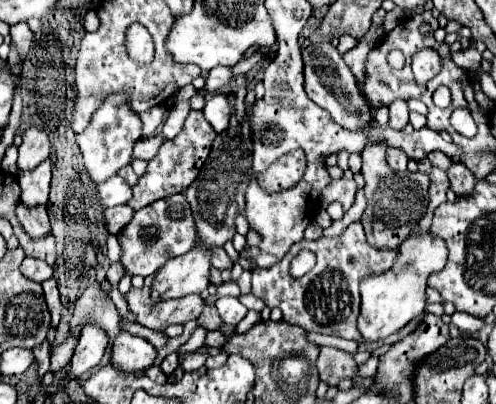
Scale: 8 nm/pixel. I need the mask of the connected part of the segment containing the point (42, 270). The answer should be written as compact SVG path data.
M24 258L24 262L22 262L22 274L28 280L42 282L42 280L46 280L46 278L52 276L52 266L48 266L44 260L38 260L38 258Z

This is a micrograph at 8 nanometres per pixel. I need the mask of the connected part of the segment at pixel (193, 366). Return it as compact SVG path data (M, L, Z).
M192 352L192 354L188 354L182 362L180 362L180 368L182 370L198 370L198 368L202 368L204 366L204 362L206 362L206 354L200 354L200 352Z

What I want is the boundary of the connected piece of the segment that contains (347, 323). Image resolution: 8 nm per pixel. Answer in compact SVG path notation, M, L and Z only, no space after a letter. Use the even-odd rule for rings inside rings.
M354 222L344 230L344 234L340 234L336 238L322 236L320 240L314 240L314 242L300 240L272 268L254 270L252 272L252 294L256 298L264 300L264 304L268 308L274 308L274 306L280 308L286 322L298 324L300 328L304 328L308 332L320 332L320 334L330 334L330 336L340 336L346 340L362 342L362 336L356 328L356 318L360 314L358 284L362 282L362 278L370 276L372 272L384 272L386 268L390 268L394 256L396 256L396 250L370 246L366 242L362 224ZM302 248L312 250L316 254L318 262L302 278L292 278L290 260Z

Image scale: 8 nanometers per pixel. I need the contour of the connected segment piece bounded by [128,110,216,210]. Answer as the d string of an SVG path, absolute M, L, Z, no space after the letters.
M192 110L184 122L184 128L180 130L180 134L174 140L168 140L160 146L158 154L148 162L146 174L138 180L138 184L134 186L134 196L128 202L134 210L140 210L144 206L148 206L150 202L158 200L158 198L166 198L170 194L178 194L184 192L198 176L202 164L206 162L212 142L216 138L214 128L210 128L208 120L204 118L202 112Z

